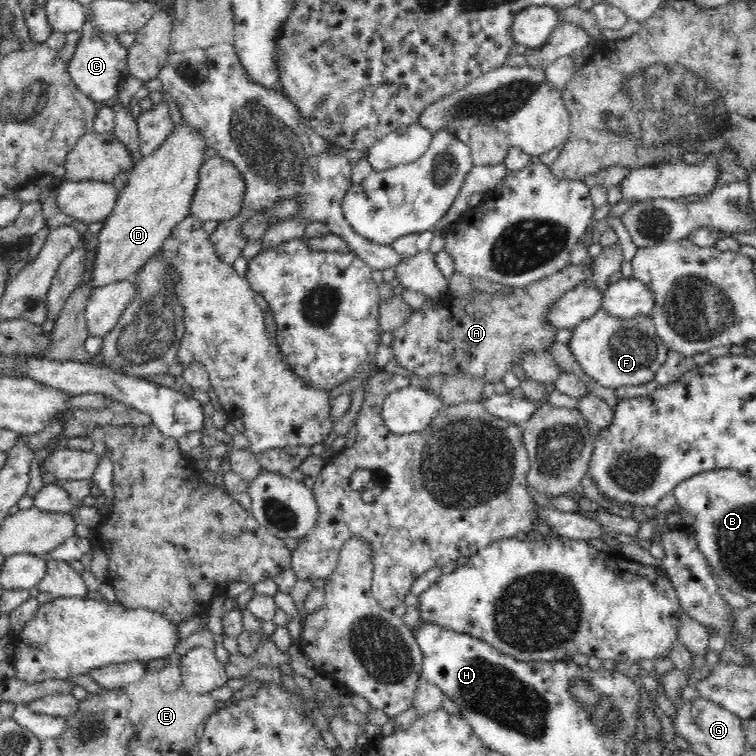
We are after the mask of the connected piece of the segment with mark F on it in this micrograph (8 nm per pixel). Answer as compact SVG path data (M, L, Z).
M604 308L575 327L567 342L569 350L587 376L606 388L614 389L630 384L640 386L654 380L658 369L666 362L668 353L650 315L619 319L610 316Z

